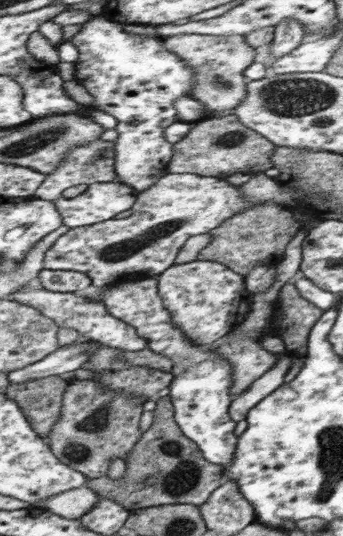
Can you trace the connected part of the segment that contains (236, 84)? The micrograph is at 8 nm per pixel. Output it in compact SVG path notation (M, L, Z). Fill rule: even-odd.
M181 34L167 38L167 48L171 48L170 52L179 52L178 56L183 56L182 60L195 70L195 87L190 96L205 107L203 118L231 116L247 98L243 70L259 60L259 47L248 45L245 36Z

